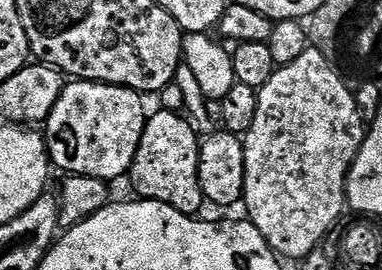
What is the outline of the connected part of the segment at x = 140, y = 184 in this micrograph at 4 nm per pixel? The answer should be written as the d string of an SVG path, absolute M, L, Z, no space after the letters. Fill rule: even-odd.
M152 111L141 134L141 146L133 158L129 181L135 187L134 195L144 200L156 200L165 206L173 206L186 216L198 217L205 208L201 182L199 181L200 137L195 137L191 124L177 112Z

